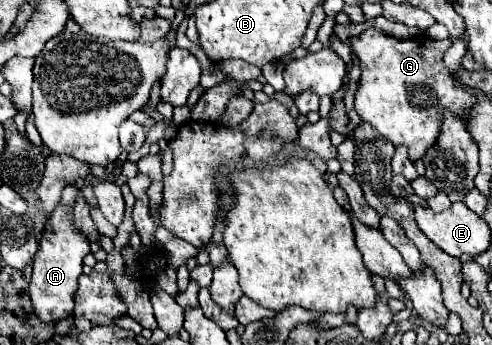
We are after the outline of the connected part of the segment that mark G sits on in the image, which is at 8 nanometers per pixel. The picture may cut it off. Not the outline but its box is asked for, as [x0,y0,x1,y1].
[350,28,474,160]

